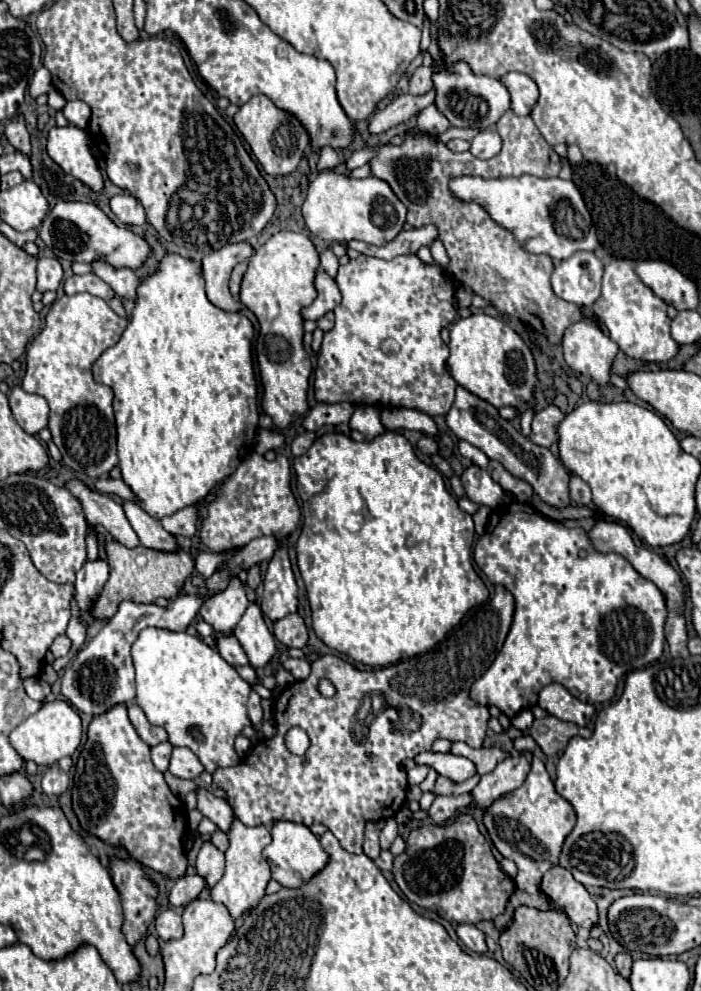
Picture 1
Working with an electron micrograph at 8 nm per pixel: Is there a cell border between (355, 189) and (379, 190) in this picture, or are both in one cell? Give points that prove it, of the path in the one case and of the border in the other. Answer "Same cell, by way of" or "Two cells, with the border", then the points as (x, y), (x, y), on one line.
Same cell, by way of (367, 188)

